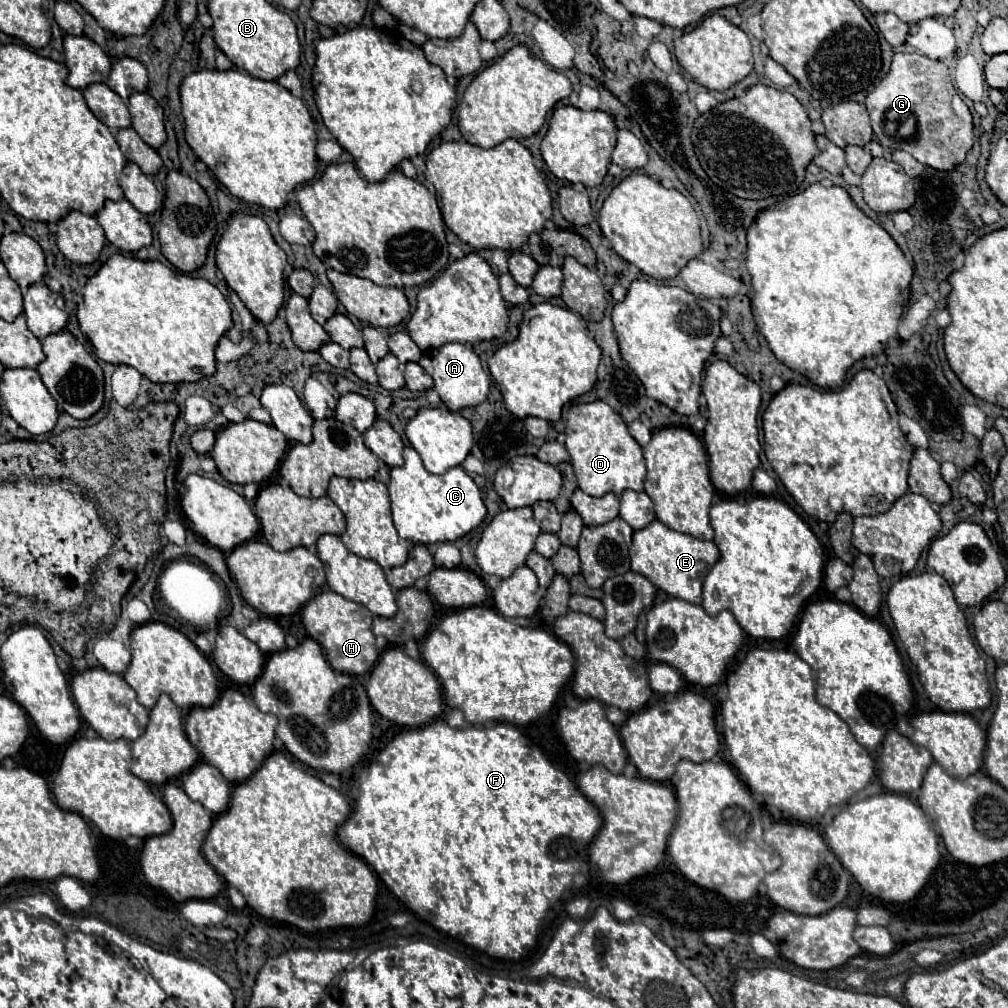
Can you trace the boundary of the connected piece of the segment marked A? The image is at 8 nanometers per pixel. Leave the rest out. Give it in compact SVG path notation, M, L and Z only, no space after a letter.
M448 342L440 348L424 352L422 360L418 362L434 380L434 390L440 394L442 402L448 406L448 410L458 412L468 406L478 406L480 402L486 400L490 392L490 378L484 372L480 358L474 354L470 344L460 344L460 342Z

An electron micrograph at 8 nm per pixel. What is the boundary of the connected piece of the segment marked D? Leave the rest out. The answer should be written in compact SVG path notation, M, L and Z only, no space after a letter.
M602 400L590 404L574 404L566 420L566 450L578 480L578 486L590 496L616 494L624 490L644 490L646 466L642 448L630 436L624 420Z

